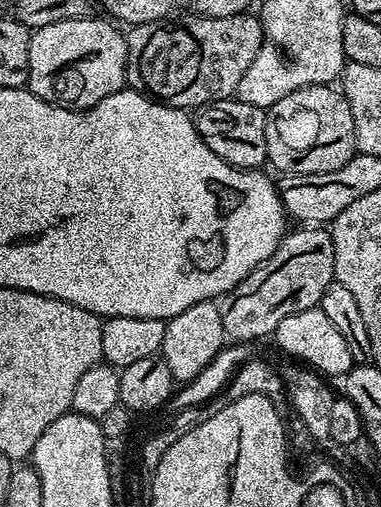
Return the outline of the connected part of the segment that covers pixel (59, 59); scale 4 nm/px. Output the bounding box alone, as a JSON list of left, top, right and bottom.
[26,18,127,111]

